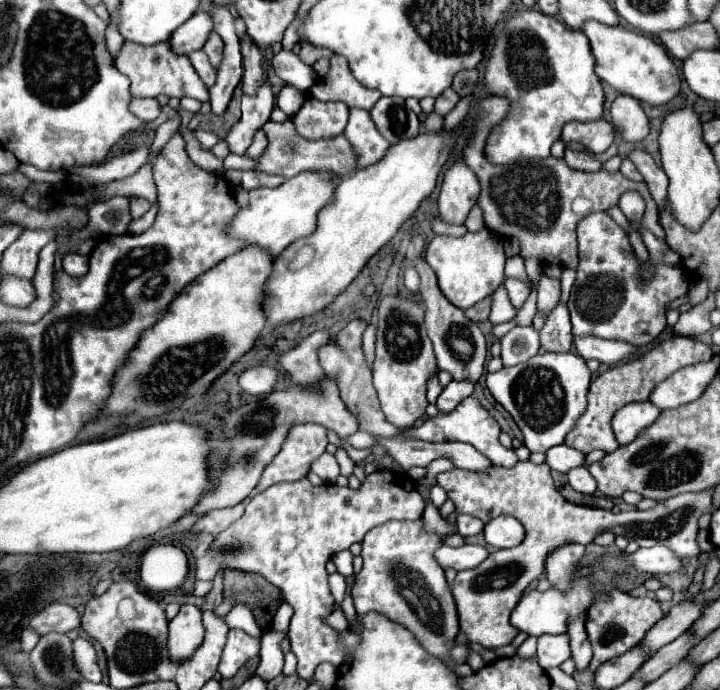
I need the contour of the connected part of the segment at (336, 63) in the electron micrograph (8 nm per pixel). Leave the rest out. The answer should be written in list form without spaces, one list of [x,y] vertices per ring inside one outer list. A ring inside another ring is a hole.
[[[333,55],[329,73],[317,79],[317,83],[311,87],[311,97],[319,101],[343,101],[347,107],[369,111],[377,103],[379,93],[375,89],[363,87],[353,77],[345,57]]]

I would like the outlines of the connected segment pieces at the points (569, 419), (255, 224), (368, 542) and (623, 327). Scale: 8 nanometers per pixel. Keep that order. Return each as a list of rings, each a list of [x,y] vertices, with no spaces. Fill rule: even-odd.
[[[539,353],[529,361],[503,367],[497,373],[487,375],[487,387],[497,403],[513,417],[523,433],[523,443],[529,451],[547,451],[553,445],[561,445],[565,435],[573,429],[587,405],[587,389],[591,371],[587,361],[575,353]],[[545,393],[545,403],[543,403]]]
[[[299,173],[275,189],[253,189],[249,191],[249,205],[239,209],[225,231],[229,237],[243,241],[245,247],[257,245],[271,257],[277,257],[289,243],[315,229],[317,211],[331,201],[335,187],[337,179],[331,179],[327,173]]]
[[[387,521],[363,539],[363,569],[355,575],[351,597],[355,601],[357,615],[367,615],[369,611],[385,615],[389,621],[409,629],[417,641],[427,649],[427,653],[445,661],[449,669],[453,665],[447,653],[455,645],[459,633],[455,601],[451,589],[445,581],[443,567],[435,561],[435,549],[439,547],[439,537],[423,529],[423,521]]]
[[[591,213],[583,221],[579,221],[577,237],[579,237],[577,279],[567,303],[573,323],[573,335],[595,335],[601,339],[625,341],[635,347],[643,347],[655,341],[657,335],[667,325],[665,313],[669,303],[689,291],[689,283],[685,281],[683,273],[667,263],[653,265],[649,261],[639,261],[637,255],[633,253],[627,233],[607,213]]]

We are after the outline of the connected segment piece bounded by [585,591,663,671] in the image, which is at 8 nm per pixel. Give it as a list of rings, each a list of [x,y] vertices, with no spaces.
[[[613,591],[607,599],[595,601],[593,607],[589,609],[587,615],[587,635],[589,641],[593,645],[593,659],[591,659],[591,669],[595,671],[601,663],[623,655],[625,651],[629,651],[631,647],[635,647],[643,635],[663,617],[663,611],[659,607],[657,599],[649,599],[649,597],[633,597],[629,593],[623,591]]]

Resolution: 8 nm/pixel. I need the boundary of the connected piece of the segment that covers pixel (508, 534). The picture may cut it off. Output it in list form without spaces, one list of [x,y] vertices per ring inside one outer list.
[[[501,515],[493,521],[489,521],[483,529],[485,533],[485,541],[497,549],[507,549],[507,547],[515,547],[523,541],[525,537],[525,529],[523,525],[509,515]]]

